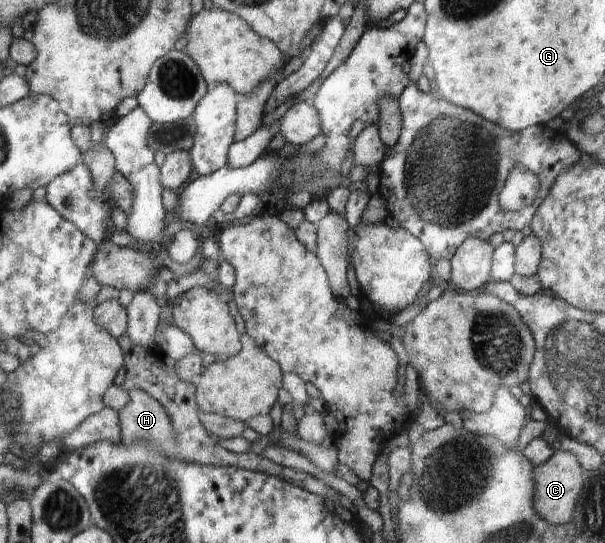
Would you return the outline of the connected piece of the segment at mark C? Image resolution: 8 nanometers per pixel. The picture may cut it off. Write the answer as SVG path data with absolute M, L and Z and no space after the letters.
M557 446L545 463L534 466L535 509L545 521L556 526L571 522L579 492L583 487L583 472L584 469L578 463L576 455L570 451L563 451Z

